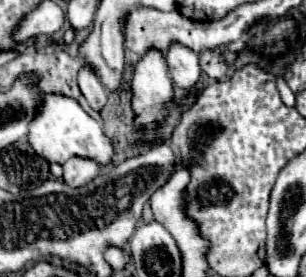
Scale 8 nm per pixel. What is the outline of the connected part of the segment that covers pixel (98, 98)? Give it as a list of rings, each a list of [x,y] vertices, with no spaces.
[[[82,65],[80,67],[80,71],[78,71],[78,85],[80,85],[80,91],[84,93],[84,97],[88,99],[88,103],[92,105],[92,109],[100,111],[106,105],[108,89],[102,85],[98,73],[90,65]]]

